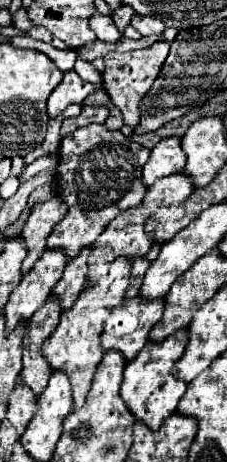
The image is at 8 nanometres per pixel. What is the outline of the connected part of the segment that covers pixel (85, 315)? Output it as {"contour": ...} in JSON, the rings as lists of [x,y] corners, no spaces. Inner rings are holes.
{"contour":[[[124,256],[116,258],[110,264],[110,272],[106,276],[102,276],[96,284],[86,286],[80,292],[80,296],[76,298],[76,304],[68,312],[62,312],[60,324],[56,326],[52,336],[48,336],[48,340],[44,340],[42,354],[48,360],[50,368],[58,368],[58,370],[66,372],[66,376],[70,378],[76,410],[84,404],[84,398],[92,386],[92,376],[96,374],[96,368],[104,356],[104,350],[100,348],[102,324],[108,318],[108,314],[112,312],[112,308],[116,308],[116,304],[124,300],[128,284],[130,284],[130,270],[132,270],[132,260],[128,260]]]}

